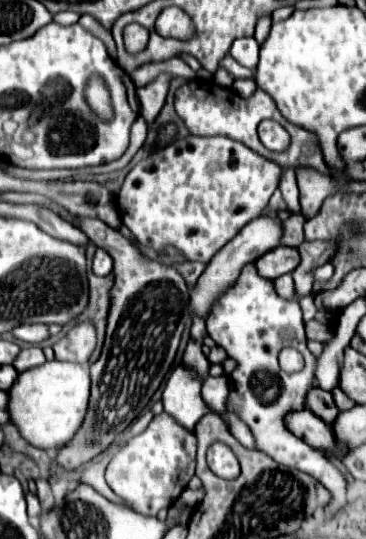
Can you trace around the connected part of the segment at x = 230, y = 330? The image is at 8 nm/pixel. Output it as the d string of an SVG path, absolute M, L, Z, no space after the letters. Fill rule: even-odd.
M338 238L302 242L302 262L292 272L296 286L294 300L280 298L274 290L274 282L262 278L256 270L256 264L248 264L236 284L224 292L224 296L214 304L210 316L206 318L208 336L218 346L222 346L230 358L238 362L236 378L230 378L228 406L236 408L240 412L240 420L250 426L258 450L274 458L278 464L302 470L318 478L318 482L322 482L322 486L326 486L334 496L330 504L332 508L338 508L346 502L346 476L322 452L310 448L298 436L290 434L286 426L286 414L306 408L306 390L310 390L310 380L314 378L316 370L316 356L306 346L302 310L298 300L310 294L314 284L312 272L336 254L338 242ZM286 346L296 348L304 356L304 370L288 374L280 368L278 354Z

